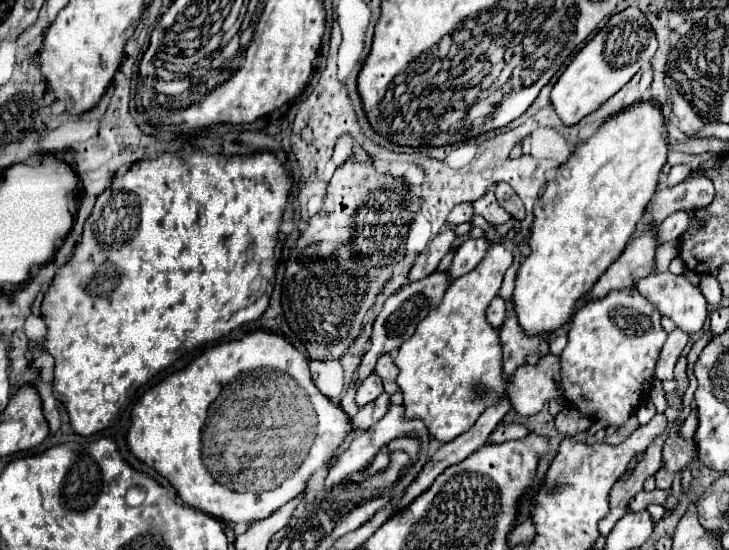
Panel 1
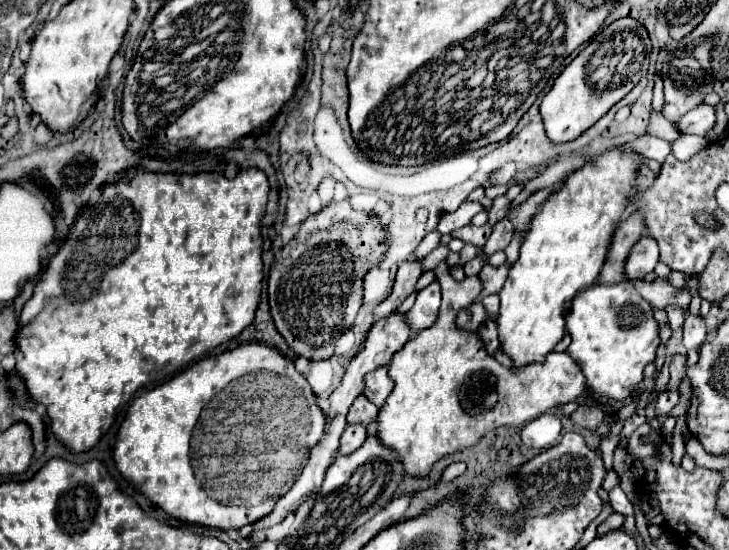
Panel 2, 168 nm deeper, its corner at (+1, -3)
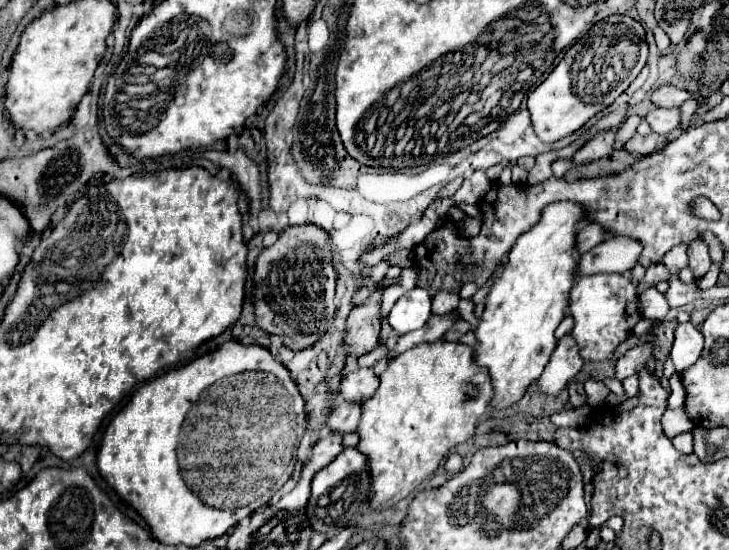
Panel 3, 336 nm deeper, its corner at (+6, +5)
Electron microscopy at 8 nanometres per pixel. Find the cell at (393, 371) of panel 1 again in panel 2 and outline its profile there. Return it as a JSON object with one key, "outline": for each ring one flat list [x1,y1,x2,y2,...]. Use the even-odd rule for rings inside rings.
{"outline":[[384,366,384,368,376,368,374,372,368,372,364,376,364,392,362,394,370,402,380,406,380,404,384,404,384,400,392,392,392,388,394,388,394,384,392,384,392,380,388,376,388,368]]}

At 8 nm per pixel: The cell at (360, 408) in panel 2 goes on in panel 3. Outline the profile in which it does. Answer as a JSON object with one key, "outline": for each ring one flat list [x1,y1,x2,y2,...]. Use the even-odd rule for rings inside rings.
{"outline":[[343,402,341,406,335,406,327,418,327,426,333,432,353,432,357,430,361,420,361,404,347,404]]}

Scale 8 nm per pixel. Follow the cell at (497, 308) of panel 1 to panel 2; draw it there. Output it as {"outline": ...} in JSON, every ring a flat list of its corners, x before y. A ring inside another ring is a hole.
{"outline":[[470,304,456,316,456,326,466,332,478,332,486,320,486,310,482,304]]}

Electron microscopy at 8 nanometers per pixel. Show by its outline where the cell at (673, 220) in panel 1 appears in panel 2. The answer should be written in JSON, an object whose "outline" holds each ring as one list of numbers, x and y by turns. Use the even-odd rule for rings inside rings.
{"outline":[[642,236,630,250,626,264,624,264,624,276,628,280,640,280,646,274,654,270,658,264,658,244,650,236]]}

